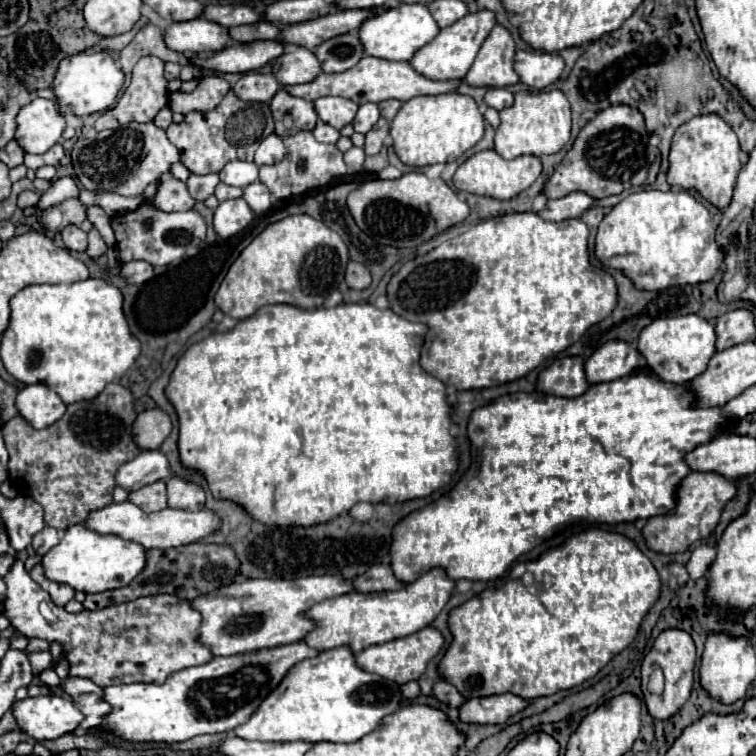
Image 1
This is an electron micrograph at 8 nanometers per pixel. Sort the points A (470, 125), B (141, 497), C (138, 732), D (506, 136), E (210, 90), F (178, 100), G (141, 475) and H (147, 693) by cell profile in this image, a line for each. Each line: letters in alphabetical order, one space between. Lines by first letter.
A
B
C H
D
E F
G

